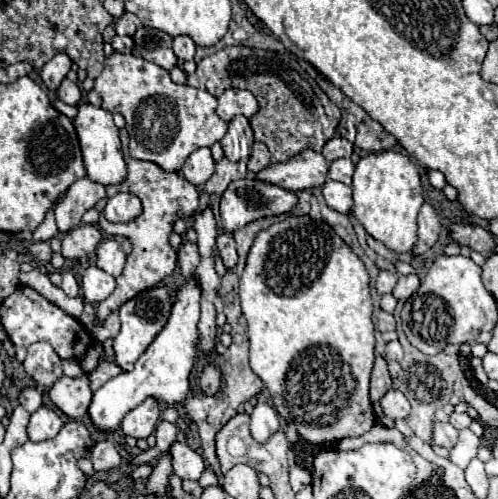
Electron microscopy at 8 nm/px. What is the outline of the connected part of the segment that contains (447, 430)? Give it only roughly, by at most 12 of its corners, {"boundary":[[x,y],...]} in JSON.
{"boundary":[[434,424],[434,444],[452,450],[458,430],[452,424]]}

